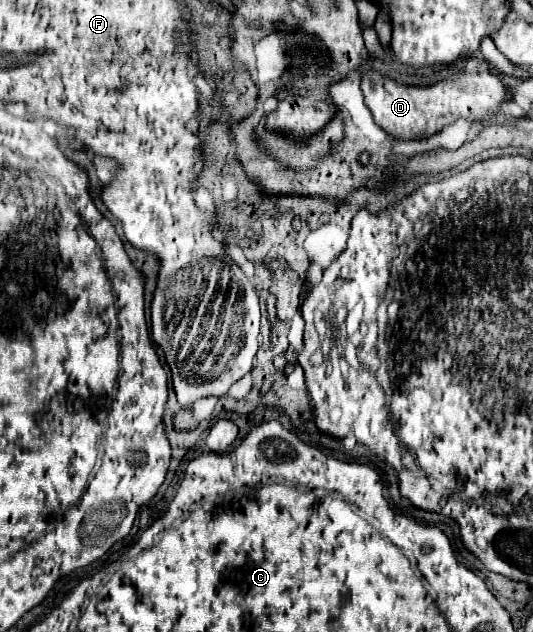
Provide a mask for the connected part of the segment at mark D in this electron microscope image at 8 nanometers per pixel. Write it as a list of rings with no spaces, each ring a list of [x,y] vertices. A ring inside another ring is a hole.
[[[365,69],[361,73],[361,89],[365,95],[365,105],[371,111],[375,123],[391,137],[391,139],[411,139],[425,141],[437,133],[441,133],[447,125],[457,119],[473,119],[485,121],[495,115],[503,103],[513,101],[513,89],[509,89],[497,75],[479,73],[479,75],[457,75],[447,81],[441,81],[433,87],[413,87],[395,83],[387,76]]]

